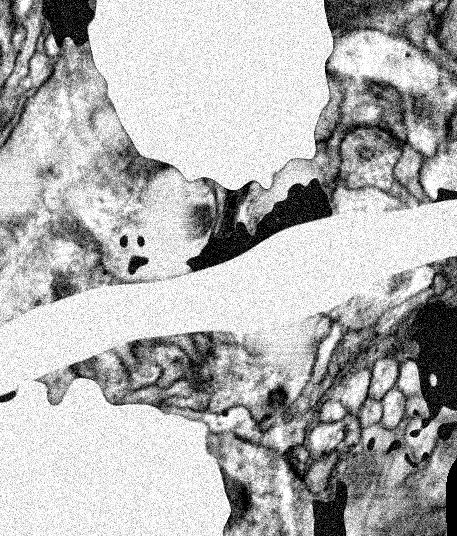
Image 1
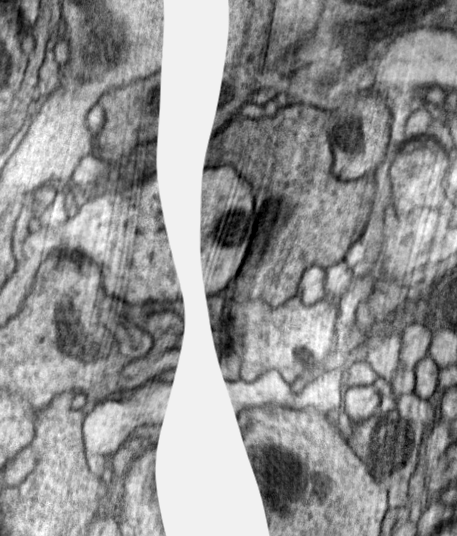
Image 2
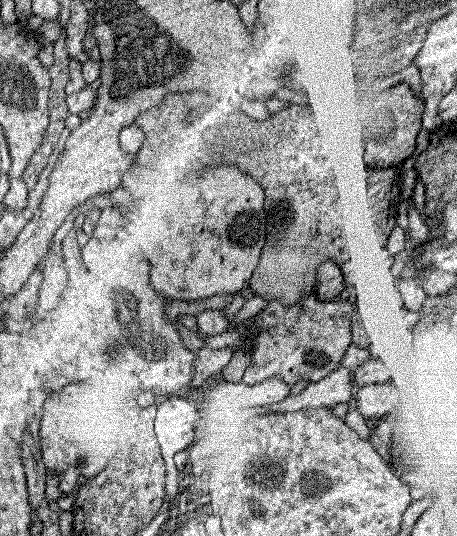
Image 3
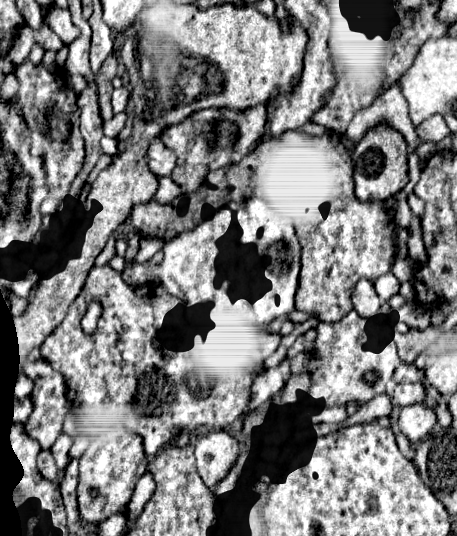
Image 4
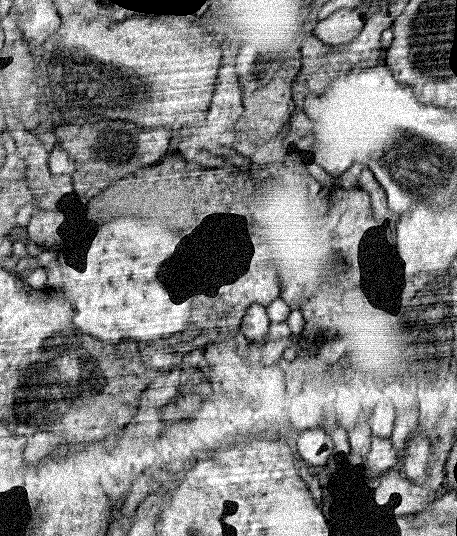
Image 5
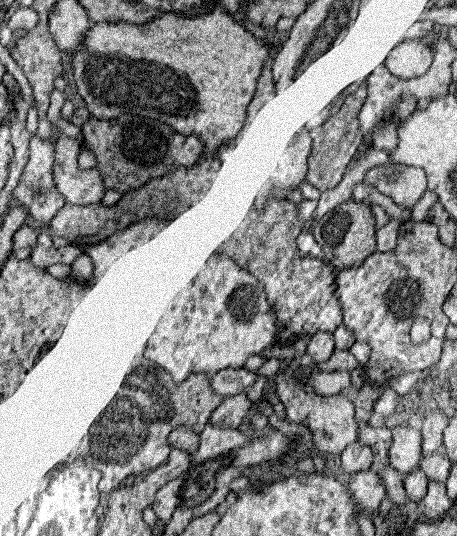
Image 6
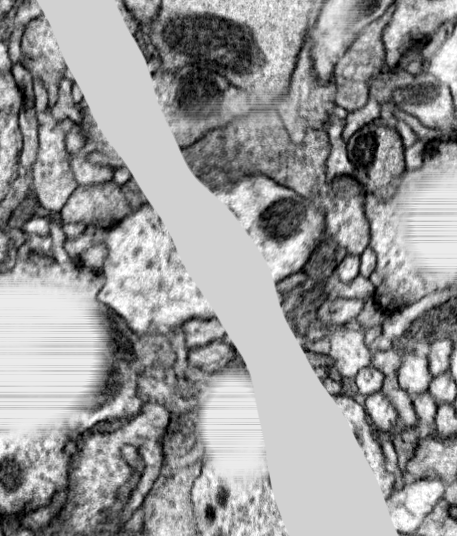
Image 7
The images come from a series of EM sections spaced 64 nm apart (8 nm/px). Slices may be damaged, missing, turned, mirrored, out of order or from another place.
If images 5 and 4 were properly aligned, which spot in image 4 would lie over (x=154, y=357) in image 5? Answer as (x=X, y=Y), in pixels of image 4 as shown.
(x=268, y=341)

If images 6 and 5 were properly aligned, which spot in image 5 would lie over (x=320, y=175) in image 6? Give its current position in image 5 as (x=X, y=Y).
(x=252, y=145)

